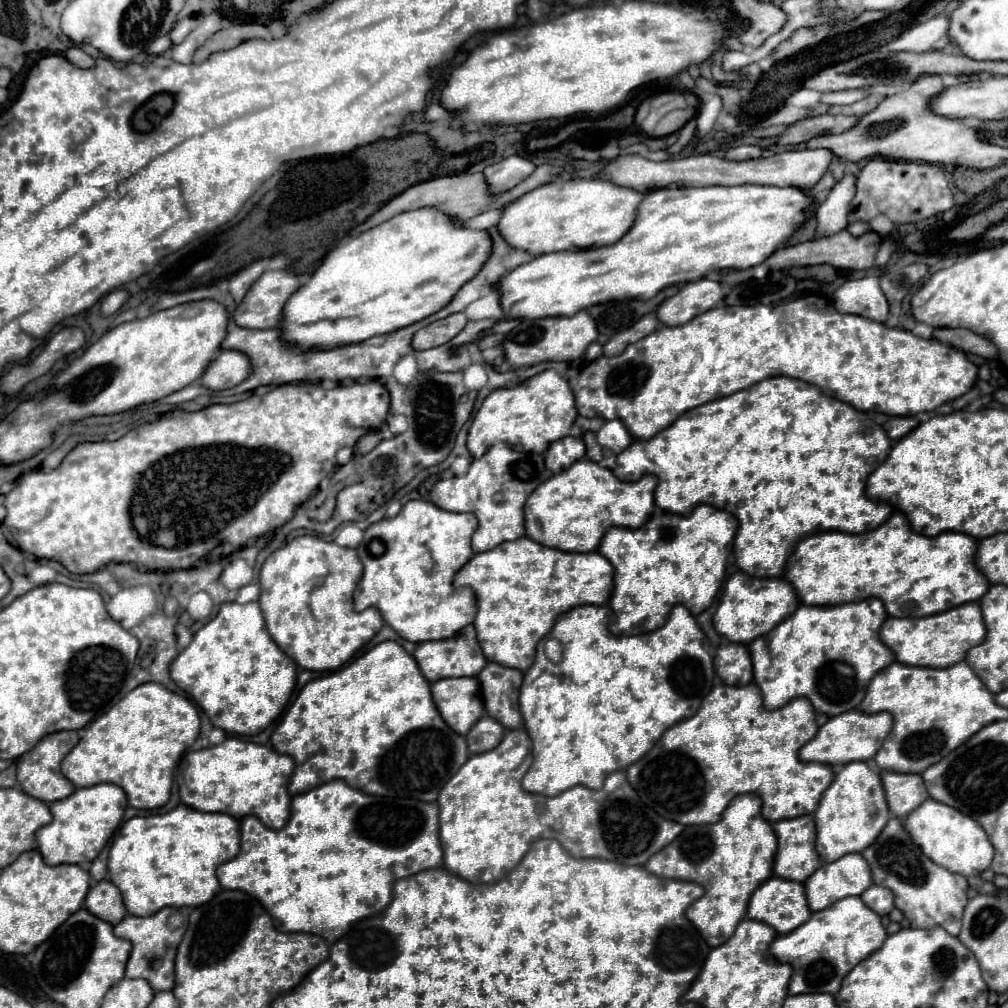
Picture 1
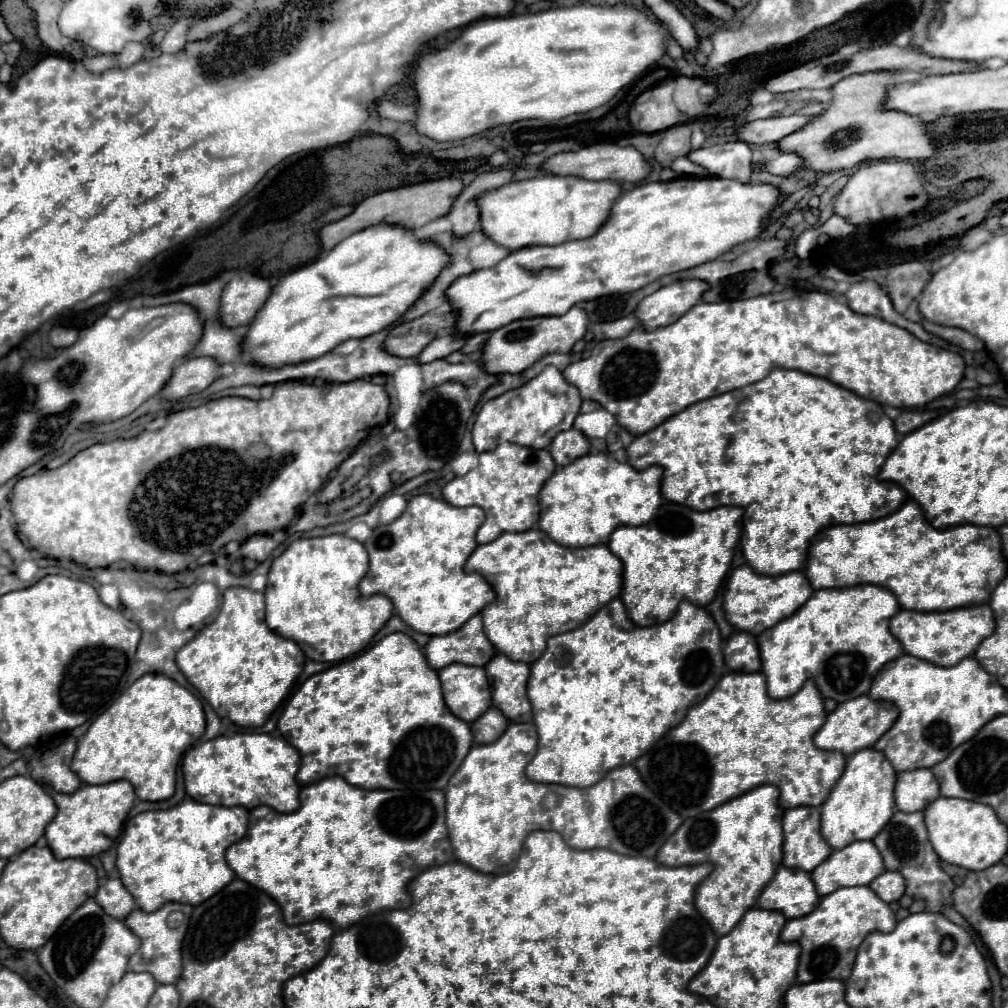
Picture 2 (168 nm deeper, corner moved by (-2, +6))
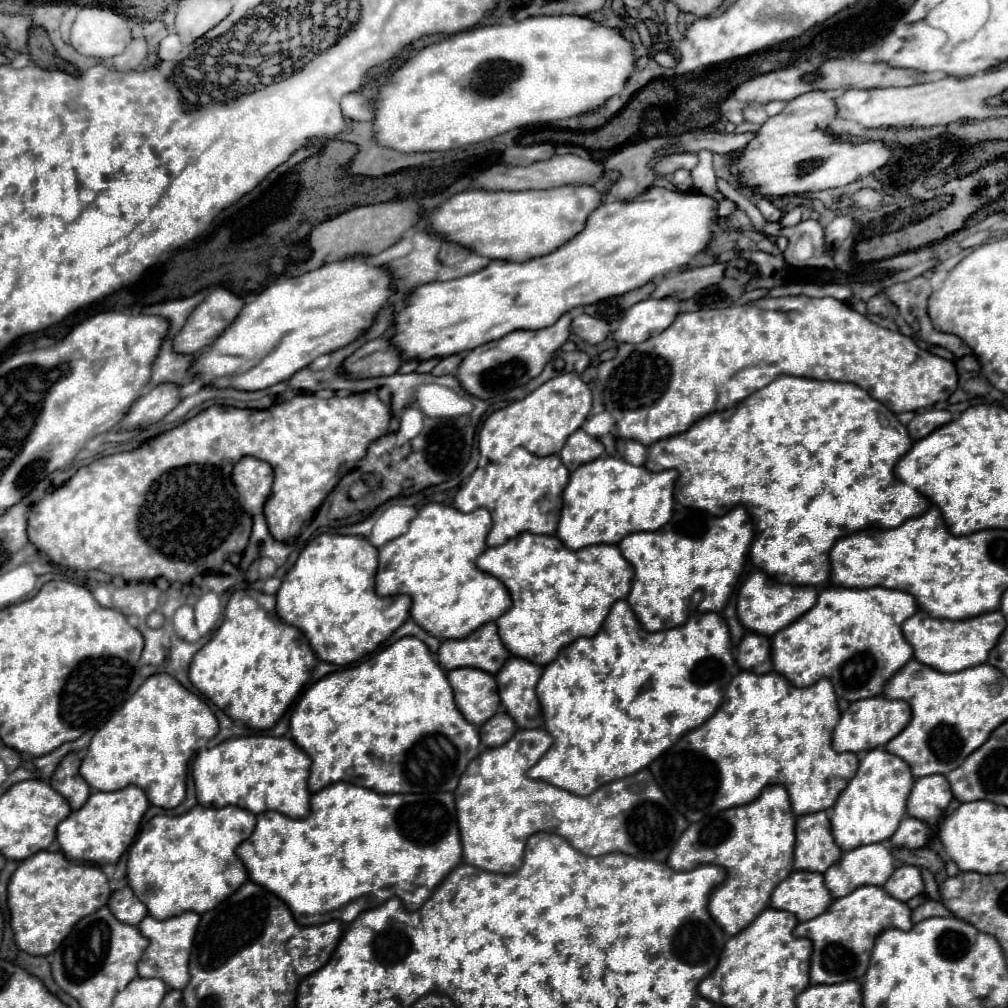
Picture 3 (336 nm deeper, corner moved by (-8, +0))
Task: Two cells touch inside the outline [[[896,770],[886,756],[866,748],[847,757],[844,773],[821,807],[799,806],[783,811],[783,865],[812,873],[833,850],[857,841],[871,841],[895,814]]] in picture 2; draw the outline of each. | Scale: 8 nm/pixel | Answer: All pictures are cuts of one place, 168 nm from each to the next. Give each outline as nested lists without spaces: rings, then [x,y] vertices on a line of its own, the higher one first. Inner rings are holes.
[[[866,748],[847,757],[844,773],[821,804],[820,833],[833,850],[846,848],[857,841],[871,841],[895,814],[894,788],[896,770],[886,756]]]
[[[799,806],[783,811],[783,865],[791,869],[812,873],[822,864],[833,848],[820,833],[821,809]]]

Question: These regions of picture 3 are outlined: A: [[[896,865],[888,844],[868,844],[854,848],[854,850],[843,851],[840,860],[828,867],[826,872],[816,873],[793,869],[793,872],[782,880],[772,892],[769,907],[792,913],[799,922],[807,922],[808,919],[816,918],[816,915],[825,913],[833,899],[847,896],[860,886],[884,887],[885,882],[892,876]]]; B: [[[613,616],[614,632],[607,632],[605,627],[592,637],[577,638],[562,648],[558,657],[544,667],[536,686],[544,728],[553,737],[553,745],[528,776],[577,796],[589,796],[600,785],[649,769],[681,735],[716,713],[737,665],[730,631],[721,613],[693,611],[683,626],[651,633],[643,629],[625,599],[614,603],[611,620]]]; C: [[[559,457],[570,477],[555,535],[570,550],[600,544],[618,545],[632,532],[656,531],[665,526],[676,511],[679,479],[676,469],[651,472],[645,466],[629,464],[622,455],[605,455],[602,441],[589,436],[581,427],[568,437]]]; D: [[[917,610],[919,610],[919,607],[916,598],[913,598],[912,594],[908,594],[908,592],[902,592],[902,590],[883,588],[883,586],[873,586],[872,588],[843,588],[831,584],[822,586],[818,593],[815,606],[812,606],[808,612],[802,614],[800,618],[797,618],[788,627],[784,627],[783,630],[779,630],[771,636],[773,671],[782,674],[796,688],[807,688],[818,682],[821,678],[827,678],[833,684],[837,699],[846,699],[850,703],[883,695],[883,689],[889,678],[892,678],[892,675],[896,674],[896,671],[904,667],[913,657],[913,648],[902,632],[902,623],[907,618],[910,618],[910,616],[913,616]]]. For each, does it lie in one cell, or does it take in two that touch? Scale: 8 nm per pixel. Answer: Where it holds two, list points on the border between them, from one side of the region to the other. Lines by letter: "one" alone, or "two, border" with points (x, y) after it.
A: two, border (823, 873), (825, 887), (833, 898)
B: one
C: two, border (604, 455), (602, 454), (599, 457), (582, 463), (570, 473)
D: one

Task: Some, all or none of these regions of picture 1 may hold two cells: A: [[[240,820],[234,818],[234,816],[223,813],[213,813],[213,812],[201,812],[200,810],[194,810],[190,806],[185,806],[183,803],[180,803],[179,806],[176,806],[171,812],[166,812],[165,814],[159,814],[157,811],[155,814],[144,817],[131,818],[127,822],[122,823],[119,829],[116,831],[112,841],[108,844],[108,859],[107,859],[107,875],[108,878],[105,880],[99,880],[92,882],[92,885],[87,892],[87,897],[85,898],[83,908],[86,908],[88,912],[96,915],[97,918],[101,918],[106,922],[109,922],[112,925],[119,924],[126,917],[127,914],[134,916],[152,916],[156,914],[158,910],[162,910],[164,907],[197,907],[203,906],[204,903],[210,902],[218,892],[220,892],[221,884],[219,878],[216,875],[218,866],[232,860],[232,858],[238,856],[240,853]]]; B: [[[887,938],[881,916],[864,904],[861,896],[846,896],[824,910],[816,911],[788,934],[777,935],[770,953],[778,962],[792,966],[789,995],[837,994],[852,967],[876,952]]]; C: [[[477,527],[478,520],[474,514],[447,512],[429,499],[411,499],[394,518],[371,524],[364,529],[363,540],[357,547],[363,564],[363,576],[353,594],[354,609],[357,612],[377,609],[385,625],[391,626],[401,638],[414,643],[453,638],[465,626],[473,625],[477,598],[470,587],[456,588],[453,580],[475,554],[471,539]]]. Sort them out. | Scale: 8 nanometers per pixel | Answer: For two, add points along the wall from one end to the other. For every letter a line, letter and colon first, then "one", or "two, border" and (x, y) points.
A: two, border (107, 878), (121, 893), (123, 906), (127, 913)
B: one
C: one

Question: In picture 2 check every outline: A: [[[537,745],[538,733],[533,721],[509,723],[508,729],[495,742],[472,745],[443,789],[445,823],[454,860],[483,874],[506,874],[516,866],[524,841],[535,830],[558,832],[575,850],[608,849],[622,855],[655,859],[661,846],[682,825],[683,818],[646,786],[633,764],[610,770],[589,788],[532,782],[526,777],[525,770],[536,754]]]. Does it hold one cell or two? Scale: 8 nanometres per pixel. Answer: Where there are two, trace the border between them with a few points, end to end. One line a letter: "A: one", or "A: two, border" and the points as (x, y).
A: one

